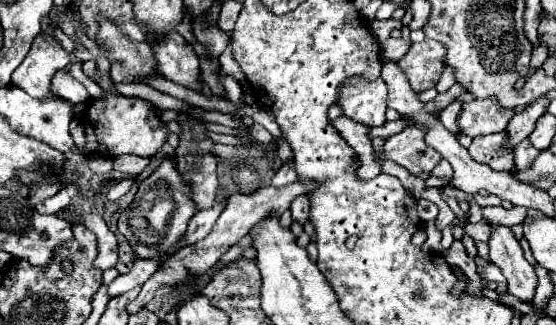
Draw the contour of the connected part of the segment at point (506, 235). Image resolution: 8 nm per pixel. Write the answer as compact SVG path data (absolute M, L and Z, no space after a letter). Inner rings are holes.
M491 224L489 234L489 262L501 268L507 278L509 292L519 300L527 302L533 298L537 288L537 276L533 266L525 260L519 240L513 230L503 224Z

